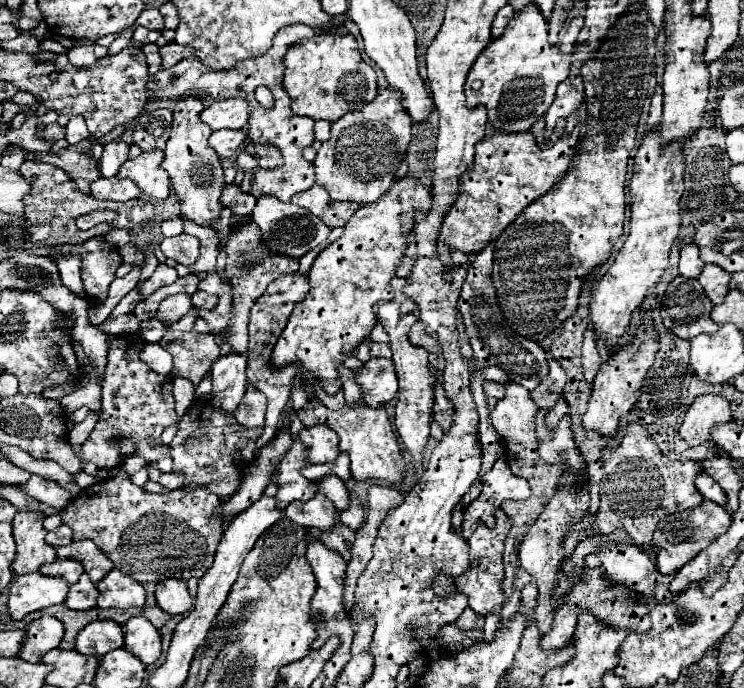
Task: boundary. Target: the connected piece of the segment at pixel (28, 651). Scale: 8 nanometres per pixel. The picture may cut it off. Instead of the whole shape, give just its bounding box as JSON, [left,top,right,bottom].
[18,616,64,662]

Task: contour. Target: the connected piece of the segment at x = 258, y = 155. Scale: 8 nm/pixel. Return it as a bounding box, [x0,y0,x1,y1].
[244,142,282,168]

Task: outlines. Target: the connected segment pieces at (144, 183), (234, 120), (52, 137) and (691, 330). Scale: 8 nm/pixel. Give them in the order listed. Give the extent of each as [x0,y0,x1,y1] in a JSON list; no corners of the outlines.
[[118,150,170,200],[200,98,250,130],[38,124,66,142],[660,276,718,340]]

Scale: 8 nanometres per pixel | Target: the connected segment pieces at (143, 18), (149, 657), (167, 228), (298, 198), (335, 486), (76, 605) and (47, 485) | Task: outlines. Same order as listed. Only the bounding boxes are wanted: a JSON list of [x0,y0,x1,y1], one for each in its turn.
[[136,8,162,30],[124,618,162,666],[162,218,182,236],[292,186,358,228],[318,476,350,512],[64,574,98,610],[16,474,72,508]]

